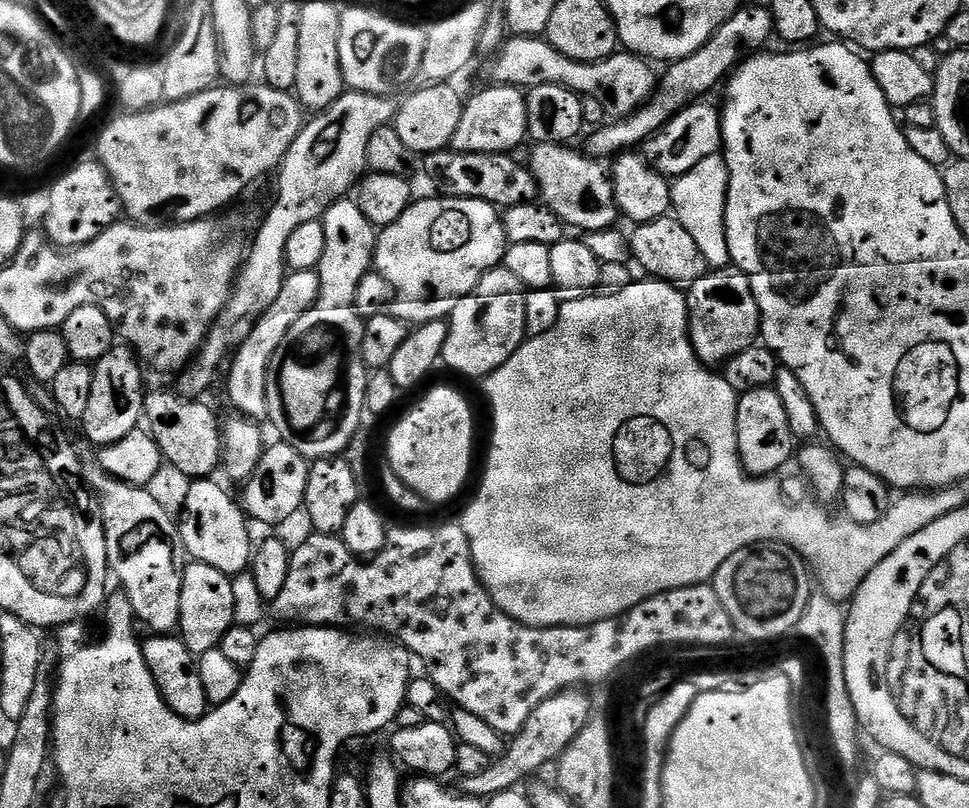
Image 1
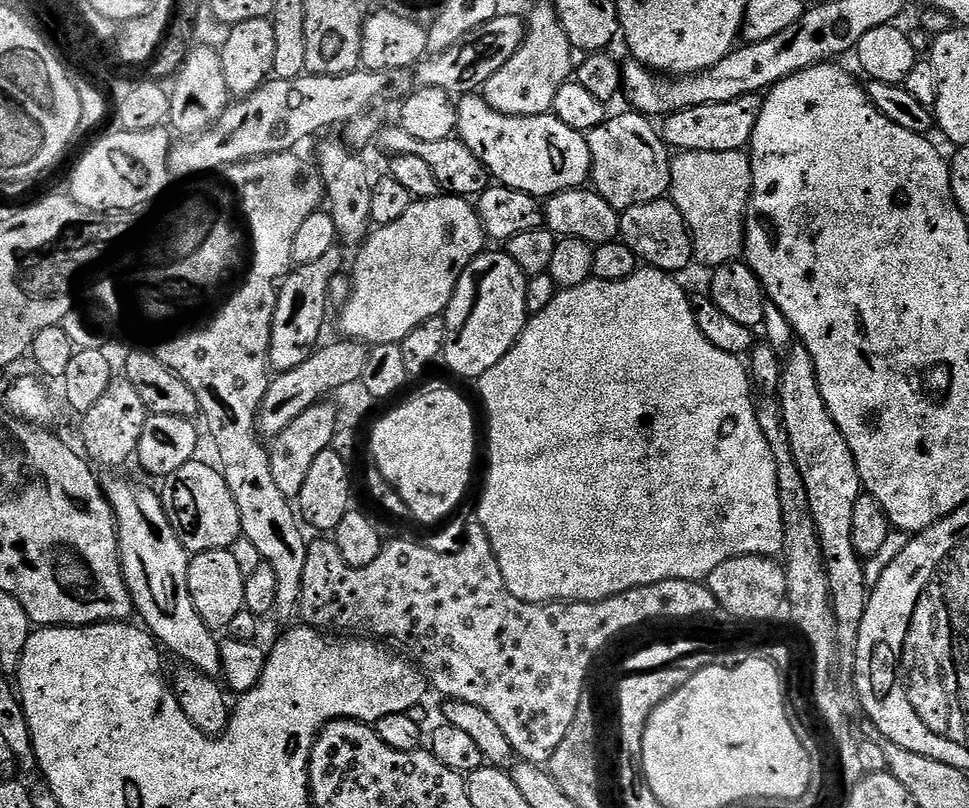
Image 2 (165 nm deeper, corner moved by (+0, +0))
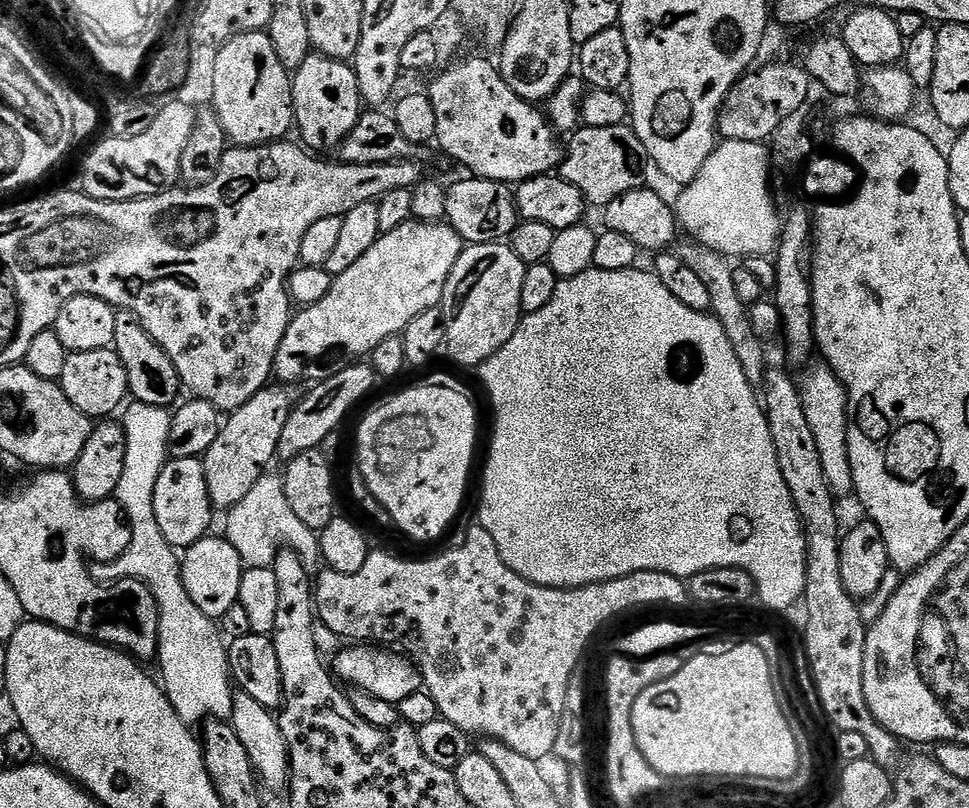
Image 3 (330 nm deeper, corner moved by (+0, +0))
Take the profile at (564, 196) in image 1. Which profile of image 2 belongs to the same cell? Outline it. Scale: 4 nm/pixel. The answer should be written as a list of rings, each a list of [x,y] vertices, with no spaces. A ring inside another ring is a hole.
[[[483,95],[459,97],[456,105],[455,135],[466,146],[470,146],[470,154],[486,166],[489,177],[497,185],[513,188],[537,198],[547,198],[558,194],[562,190],[574,190],[585,187],[592,174],[592,159],[590,146],[585,133],[570,130],[566,122],[562,122],[554,115],[547,116],[503,116],[488,107]]]

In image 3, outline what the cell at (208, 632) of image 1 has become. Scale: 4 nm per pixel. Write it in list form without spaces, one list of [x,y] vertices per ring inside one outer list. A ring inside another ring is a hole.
[[[209,534],[183,549],[180,561],[182,582],[186,586],[186,594],[190,594],[190,602],[202,610],[214,622],[230,610],[230,606],[239,604],[242,574],[245,570],[244,563],[240,560],[238,550],[234,550],[231,539],[223,535]]]

